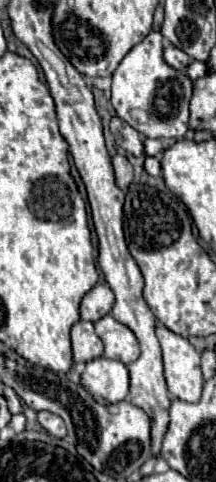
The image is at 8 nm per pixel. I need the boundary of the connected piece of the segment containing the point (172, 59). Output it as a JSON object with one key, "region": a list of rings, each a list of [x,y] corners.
{"region":[[[165,42],[165,54],[163,56],[165,56],[165,62],[169,66],[173,66],[175,70],[185,70],[191,64],[191,58],[183,50],[171,46],[169,42]]]}

